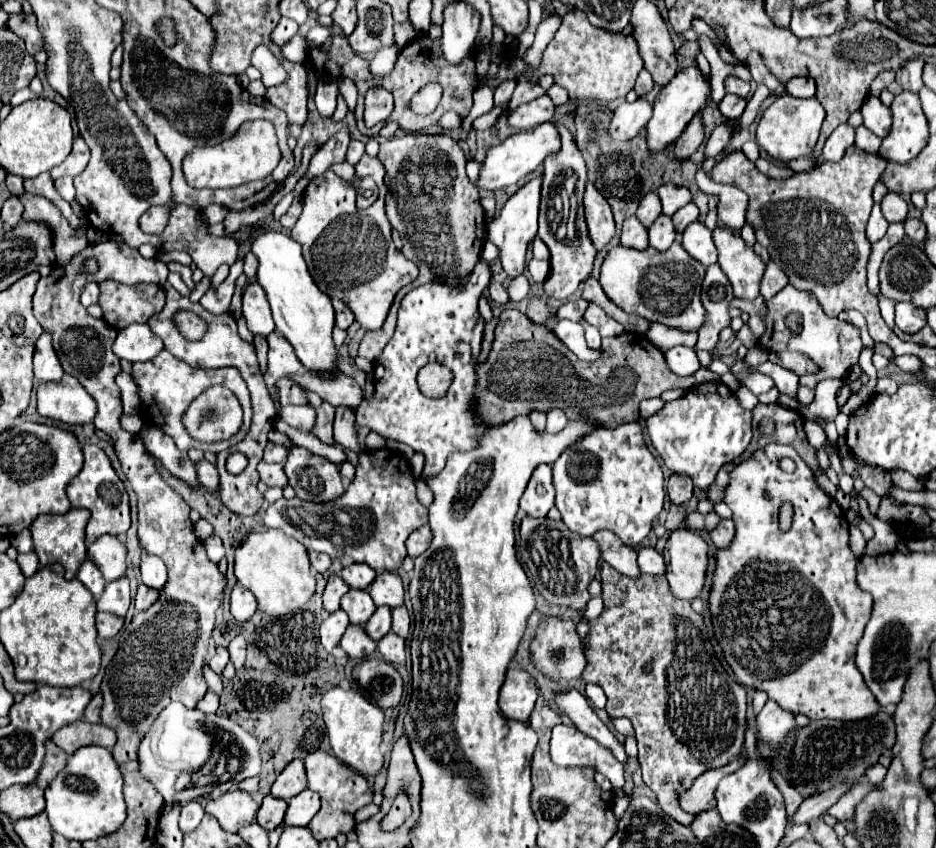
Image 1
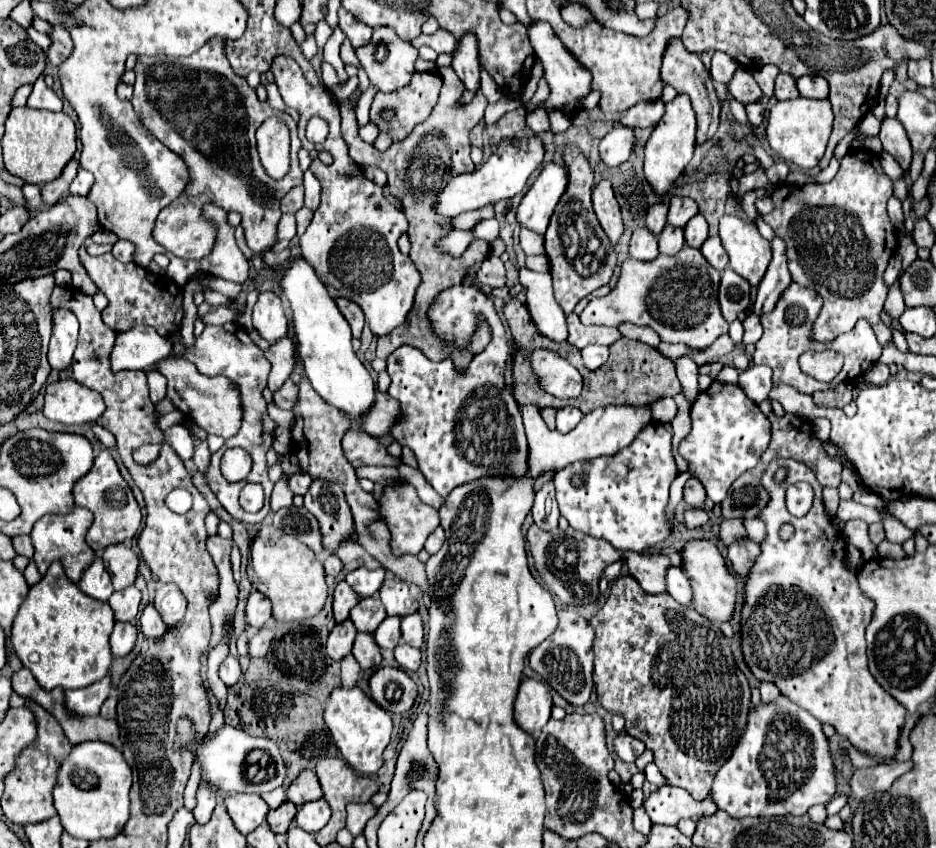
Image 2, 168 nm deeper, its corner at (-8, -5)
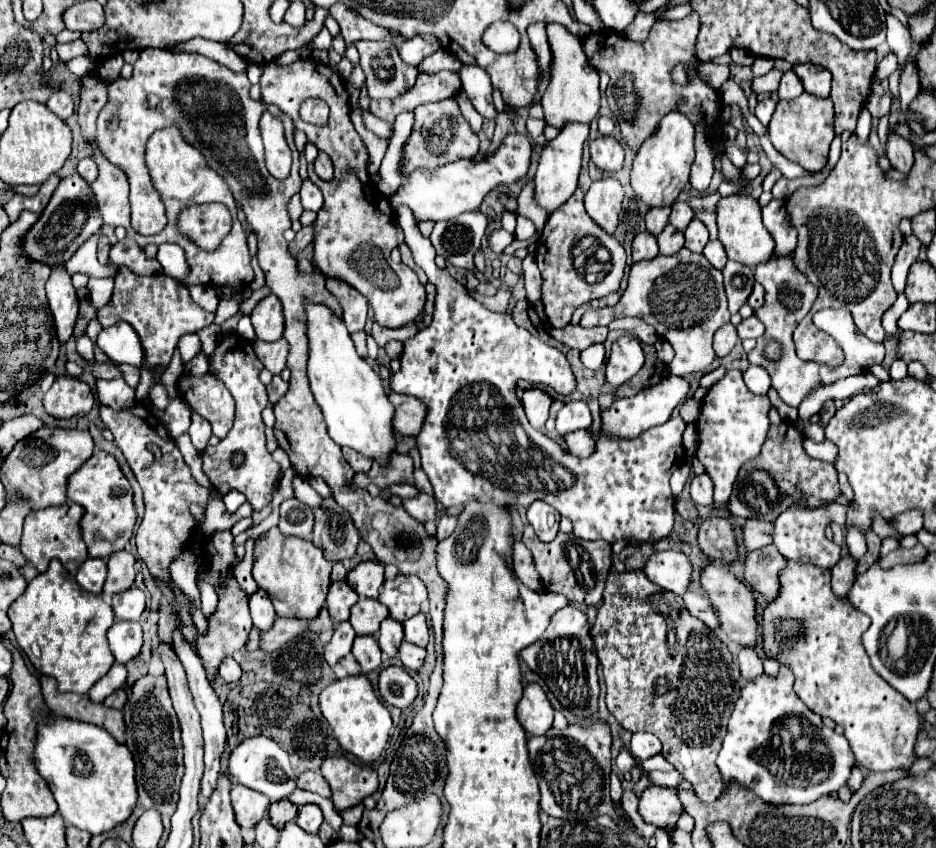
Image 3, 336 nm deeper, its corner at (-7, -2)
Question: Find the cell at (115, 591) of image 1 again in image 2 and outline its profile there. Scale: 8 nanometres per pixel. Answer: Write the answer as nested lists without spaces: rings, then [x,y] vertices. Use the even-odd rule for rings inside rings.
[[[128,586],[120,592],[114,592],[108,600],[110,608],[114,610],[116,620],[120,622],[134,622],[136,614],[138,614],[138,606],[140,606],[140,590],[136,586]]]

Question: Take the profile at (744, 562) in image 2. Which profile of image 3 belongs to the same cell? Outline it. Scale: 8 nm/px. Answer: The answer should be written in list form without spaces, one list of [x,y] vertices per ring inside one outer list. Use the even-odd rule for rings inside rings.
[[[775,545],[749,551],[743,561],[745,581],[765,599],[773,599],[779,589],[777,573],[783,567],[785,567],[785,557],[779,555],[779,551],[775,551]]]

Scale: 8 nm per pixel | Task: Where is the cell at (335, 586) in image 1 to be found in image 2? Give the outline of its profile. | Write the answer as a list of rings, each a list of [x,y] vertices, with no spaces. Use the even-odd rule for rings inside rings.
[[[340,582],[334,590],[334,620],[344,622],[350,616],[350,610],[360,602],[360,596],[348,586],[348,582]]]

